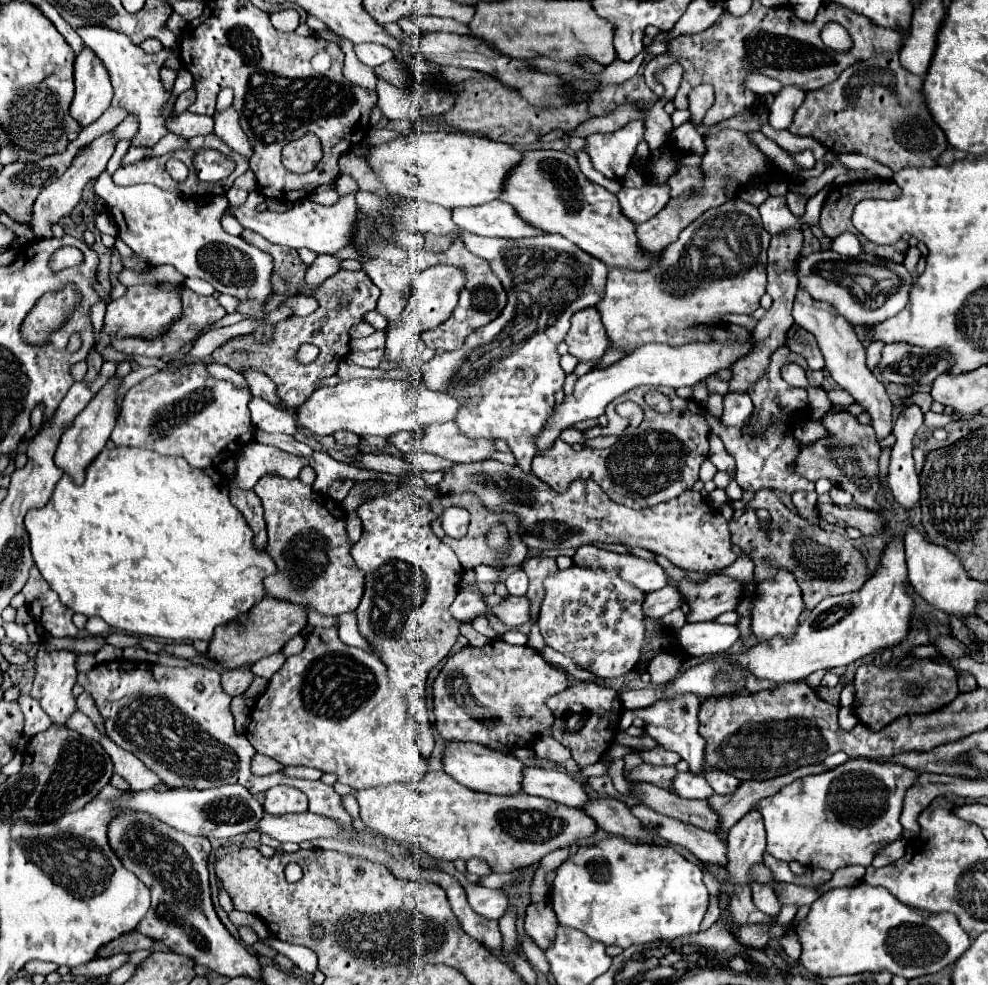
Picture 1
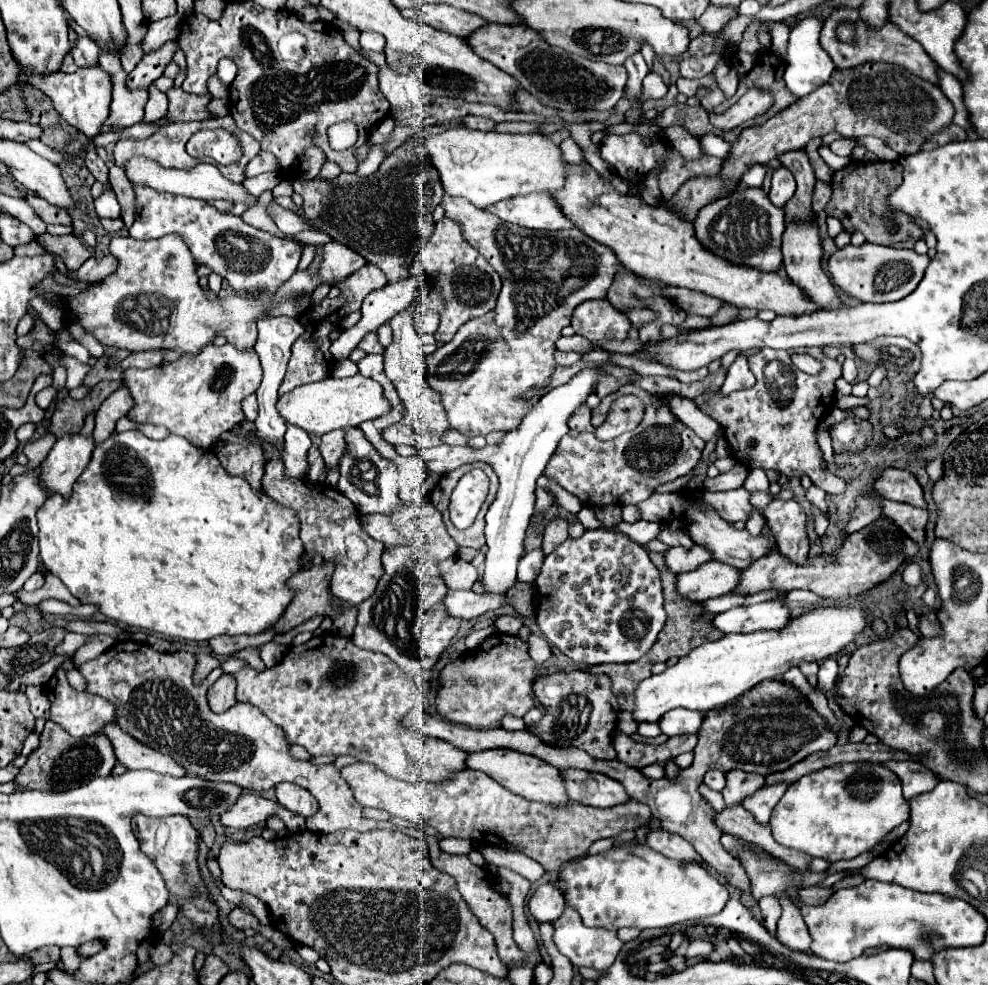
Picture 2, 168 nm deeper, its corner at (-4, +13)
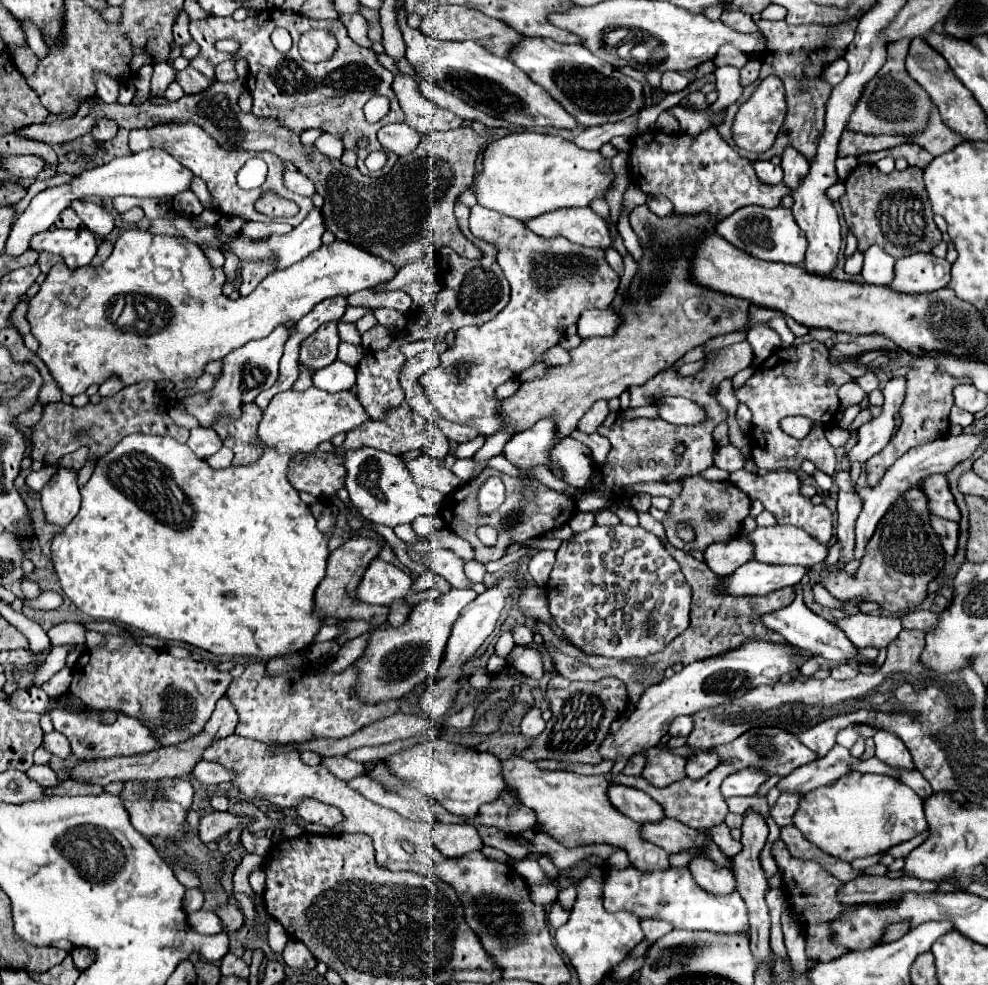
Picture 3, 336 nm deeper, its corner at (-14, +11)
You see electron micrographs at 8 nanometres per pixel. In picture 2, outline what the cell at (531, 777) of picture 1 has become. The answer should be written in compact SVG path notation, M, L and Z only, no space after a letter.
M566 768L562 770L562 778L564 778L566 794L570 796L570 800L576 800L586 806L608 808L608 806L624 804L630 800L622 784L598 772Z

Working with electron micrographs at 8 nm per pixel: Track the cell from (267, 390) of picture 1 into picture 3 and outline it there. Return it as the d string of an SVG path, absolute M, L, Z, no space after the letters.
M126 230L118 240L116 240L116 246L114 246L114 252L112 256L100 264L100 266L82 266L78 270L70 270L64 262L58 262L56 266L52 266L52 270L48 272L46 280L42 282L38 294L34 298L28 300L28 314L26 314L26 320L30 324L30 332L34 334L34 338L38 340L38 358L42 358L42 362L48 366L52 378L56 380L58 388L62 390L62 394L68 394L68 396L76 396L76 394L82 394L88 390L88 386L92 384L102 384L104 380L116 376L122 380L122 386L132 386L132 384L138 384L142 380L154 380L154 382L160 382L160 380L170 380L174 384L174 396L176 398L184 398L184 394L188 394L188 386L186 382L188 380L196 380L204 374L204 366L210 362L210 360L220 360L224 358L224 354L244 346L246 342L250 340L258 340L258 338L264 338L268 336L276 326L284 324L284 322L290 322L290 320L298 320L302 318L304 314L308 314L312 310L312 306L316 306L318 302L326 300L326 298L332 298L332 296L350 296L354 292L360 292L360 290L368 290L376 284L382 284L382 282L388 282L396 276L398 268L390 262L386 262L384 258L376 256L376 254L368 254L366 250L354 246L354 244L348 244L348 242L342 242L342 240L336 240L328 246L320 246L316 252L312 252L308 258L284 268L284 270L276 270L272 272L268 278L264 278L260 282L260 286L246 298L238 298L238 300L230 300L228 296L222 294L222 286L224 286L224 270L222 268L212 268L208 258L204 256L204 252L200 250L200 246L196 246L194 242L188 242L188 238L184 236L168 236L168 234L152 234L152 232L144 232L144 230Z

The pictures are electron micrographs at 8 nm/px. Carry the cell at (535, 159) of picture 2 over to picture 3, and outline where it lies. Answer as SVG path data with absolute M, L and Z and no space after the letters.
M512 132L502 140L492 142L484 150L484 172L476 174L474 180L476 180L478 204L508 214L520 222L528 222L532 218L538 218L554 210L582 208L590 206L590 202L596 198L604 198L608 186L614 180L614 172L610 160L604 158L600 152L582 150L574 142L568 142L560 136L546 136L536 132Z

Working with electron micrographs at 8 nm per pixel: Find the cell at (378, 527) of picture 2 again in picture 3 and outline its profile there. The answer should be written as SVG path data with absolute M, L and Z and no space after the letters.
M418 538L416 544L410 544L408 550L426 554L426 562L434 572L438 572L440 576L444 576L454 588L466 588L468 586L468 578L464 574L464 562L462 558L458 558L454 552L438 548L436 544L428 542L426 538Z

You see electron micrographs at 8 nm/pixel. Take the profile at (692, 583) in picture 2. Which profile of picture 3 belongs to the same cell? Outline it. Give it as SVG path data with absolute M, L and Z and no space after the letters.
M748 562L736 570L736 574L724 578L724 588L730 594L768 594L772 590L798 584L810 568L806 566L776 566L764 562Z

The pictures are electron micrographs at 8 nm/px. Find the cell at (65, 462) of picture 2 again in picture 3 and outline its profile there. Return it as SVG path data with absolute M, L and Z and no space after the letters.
M58 468L56 476L40 492L44 518L54 526L68 526L80 508L80 492L76 484L76 472Z

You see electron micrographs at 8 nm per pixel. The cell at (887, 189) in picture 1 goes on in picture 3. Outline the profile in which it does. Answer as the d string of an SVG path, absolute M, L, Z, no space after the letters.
M858 166L848 178L846 178L846 194L840 198L840 206L844 212L844 220L850 228L850 232L856 236L858 240L858 250L866 252L872 244L878 244L880 248L884 248L890 256L894 258L904 258L904 256L912 256L916 252L930 252L940 240L942 240L942 232L936 228L934 224L934 214L932 214L932 206L928 204L928 194L924 188L924 180L922 180L922 170L908 166L906 170L892 170L890 174L880 174L876 168L872 170L866 166Z

